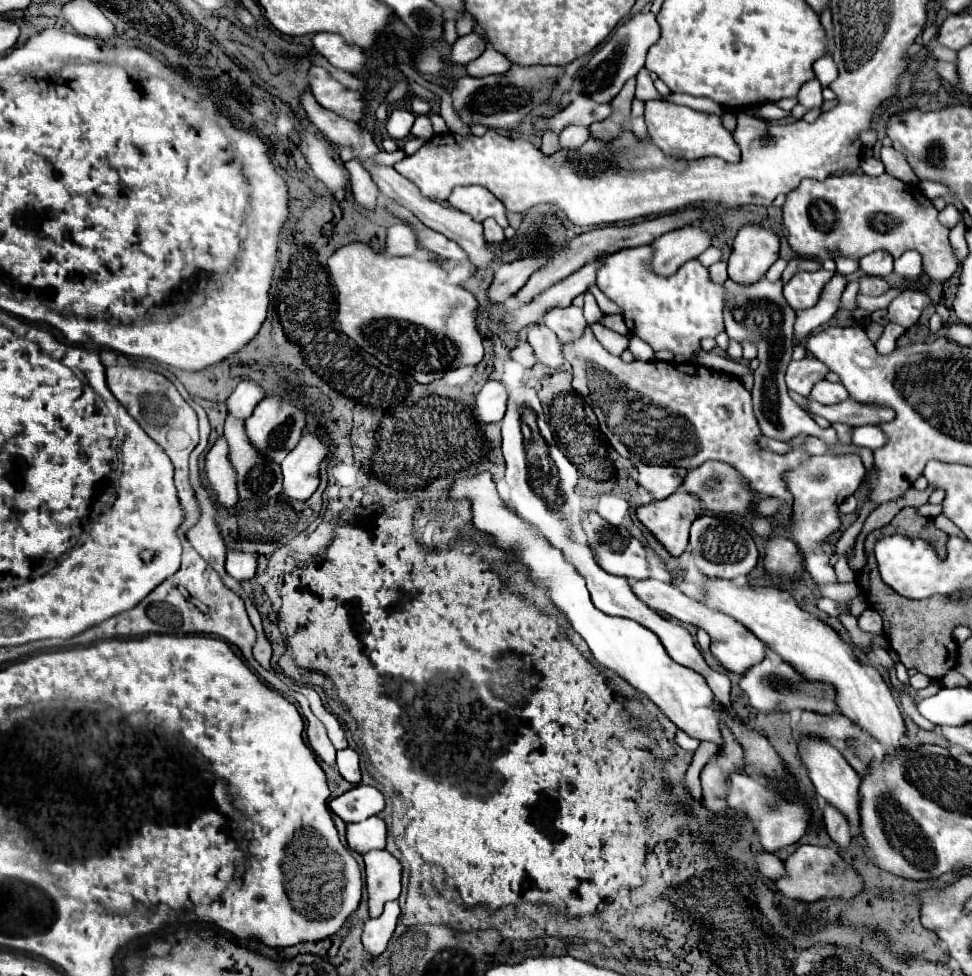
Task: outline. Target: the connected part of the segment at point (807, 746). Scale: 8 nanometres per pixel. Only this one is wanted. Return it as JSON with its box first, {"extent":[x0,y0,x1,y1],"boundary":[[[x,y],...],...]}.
{"extent":[799,736,861,836],"boundary":[[[811,736],[799,740],[799,750],[801,750],[801,760],[809,770],[809,778],[817,790],[817,796],[833,806],[835,810],[839,810],[845,820],[849,822],[849,826],[853,828],[853,832],[859,836],[859,786],[861,786],[861,778],[857,776],[857,772],[847,764],[847,760],[839,754],[839,750],[835,750],[831,744],[827,744],[827,740],[811,740]]]}

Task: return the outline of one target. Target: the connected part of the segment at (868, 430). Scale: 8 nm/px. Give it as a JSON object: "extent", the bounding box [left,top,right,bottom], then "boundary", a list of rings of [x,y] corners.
{"extent":[851,426,885,450],"boundary":[[[859,426],[851,430],[851,442],[855,446],[867,446],[875,450],[885,442],[885,436],[877,426]]]}

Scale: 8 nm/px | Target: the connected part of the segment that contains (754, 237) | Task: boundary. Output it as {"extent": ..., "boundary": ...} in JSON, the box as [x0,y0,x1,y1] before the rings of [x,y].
{"extent":[727,224,779,284],"boundary":[[[757,224],[743,226],[733,242],[727,274],[737,284],[759,282],[779,258],[779,238]]]}

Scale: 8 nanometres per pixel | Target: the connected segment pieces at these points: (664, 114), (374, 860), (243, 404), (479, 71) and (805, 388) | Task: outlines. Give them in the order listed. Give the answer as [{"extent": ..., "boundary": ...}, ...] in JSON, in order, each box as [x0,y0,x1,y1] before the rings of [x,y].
[{"extent":[645,100,741,164],"boundary":[[[651,100],[651,102],[645,102],[645,124],[647,124],[647,136],[651,138],[651,142],[663,154],[675,160],[697,160],[705,156],[717,156],[731,164],[737,164],[741,160],[739,148],[733,142],[733,134],[723,128],[719,116],[697,112],[673,102]]]},{"extent":[365,850,401,918],"boundary":[[[371,850],[365,860],[365,884],[369,894],[371,918],[381,916],[385,902],[401,894],[401,864],[387,850]]]},{"extent":[225,380,263,420],"boundary":[[[245,380],[227,398],[225,402],[227,414],[237,420],[247,420],[261,400],[263,400],[263,388],[251,380]]]},{"extent":[467,48,511,78],"boundary":[[[487,48],[479,58],[471,60],[467,64],[467,74],[473,78],[485,78],[491,74],[503,74],[507,72],[511,66],[511,62],[497,50]]]},{"extent":[785,356,827,396],"boundary":[[[805,356],[803,360],[799,362],[791,362],[789,368],[787,368],[787,376],[785,376],[785,382],[787,382],[787,388],[801,394],[801,396],[809,396],[811,388],[815,382],[823,380],[823,376],[827,374],[827,366],[811,356]]]}]

